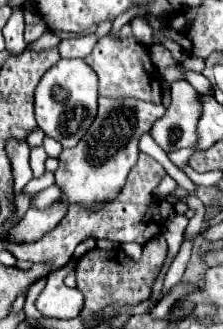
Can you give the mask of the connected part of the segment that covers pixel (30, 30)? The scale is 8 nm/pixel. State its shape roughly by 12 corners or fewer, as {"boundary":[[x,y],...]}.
{"boundary":[[47,23],[26,25],[24,40],[27,44],[39,39],[47,31]]}

